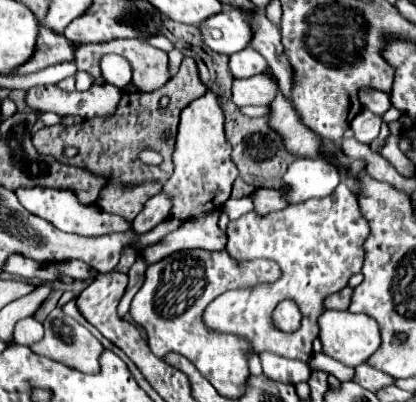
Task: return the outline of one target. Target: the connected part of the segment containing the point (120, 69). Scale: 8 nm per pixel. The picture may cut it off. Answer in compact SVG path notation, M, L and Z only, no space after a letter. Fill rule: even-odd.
M112 53L104 55L100 59L100 71L102 71L104 81L110 85L116 85L118 89L124 89L126 83L130 83L132 79L130 63L120 55L112 55Z

